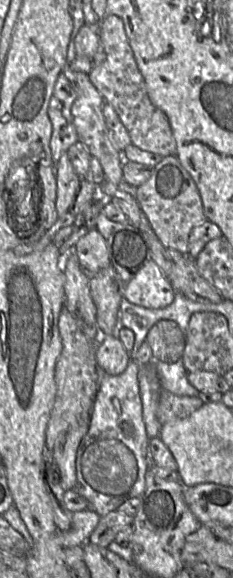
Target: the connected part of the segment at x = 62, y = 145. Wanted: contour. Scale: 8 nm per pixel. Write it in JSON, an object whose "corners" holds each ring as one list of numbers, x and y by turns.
{"corners":[[53,95,50,98,47,113,52,124,50,150,56,167,62,153,67,152,70,146,78,142,78,136,73,122,63,115,63,104]]}

